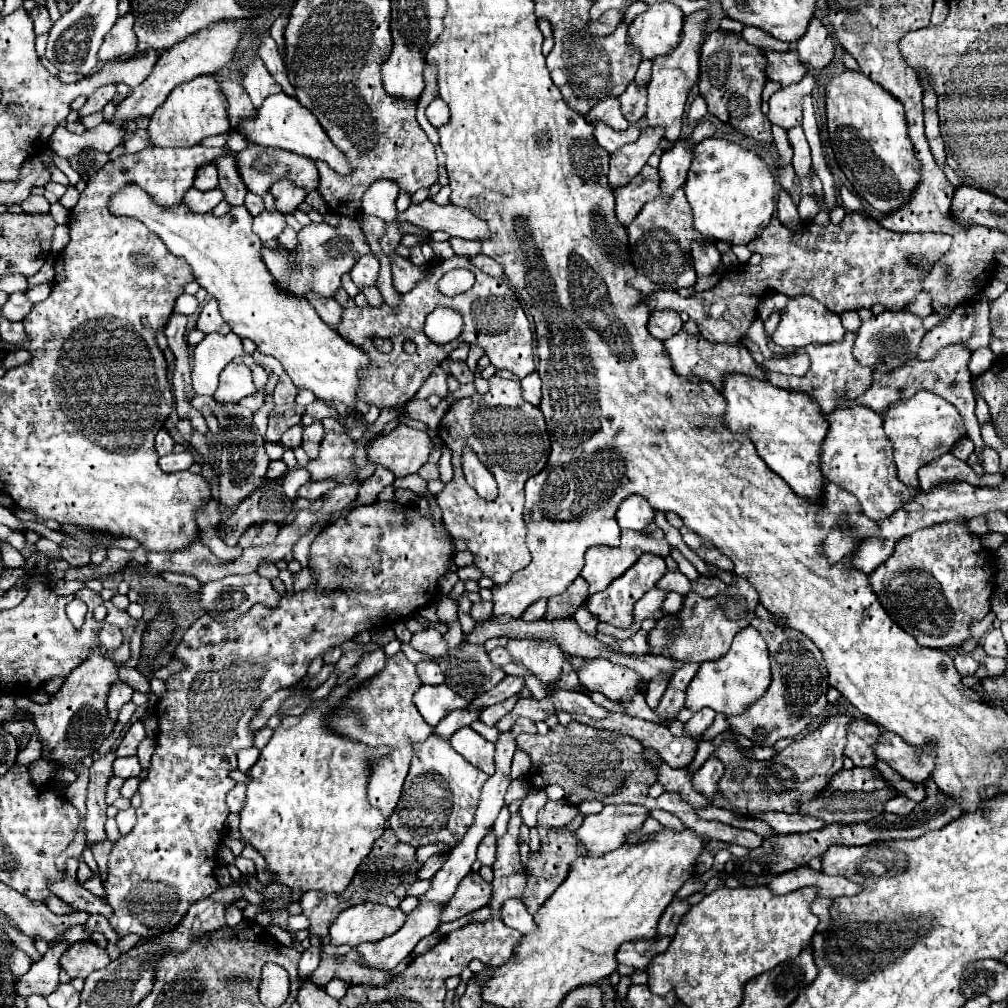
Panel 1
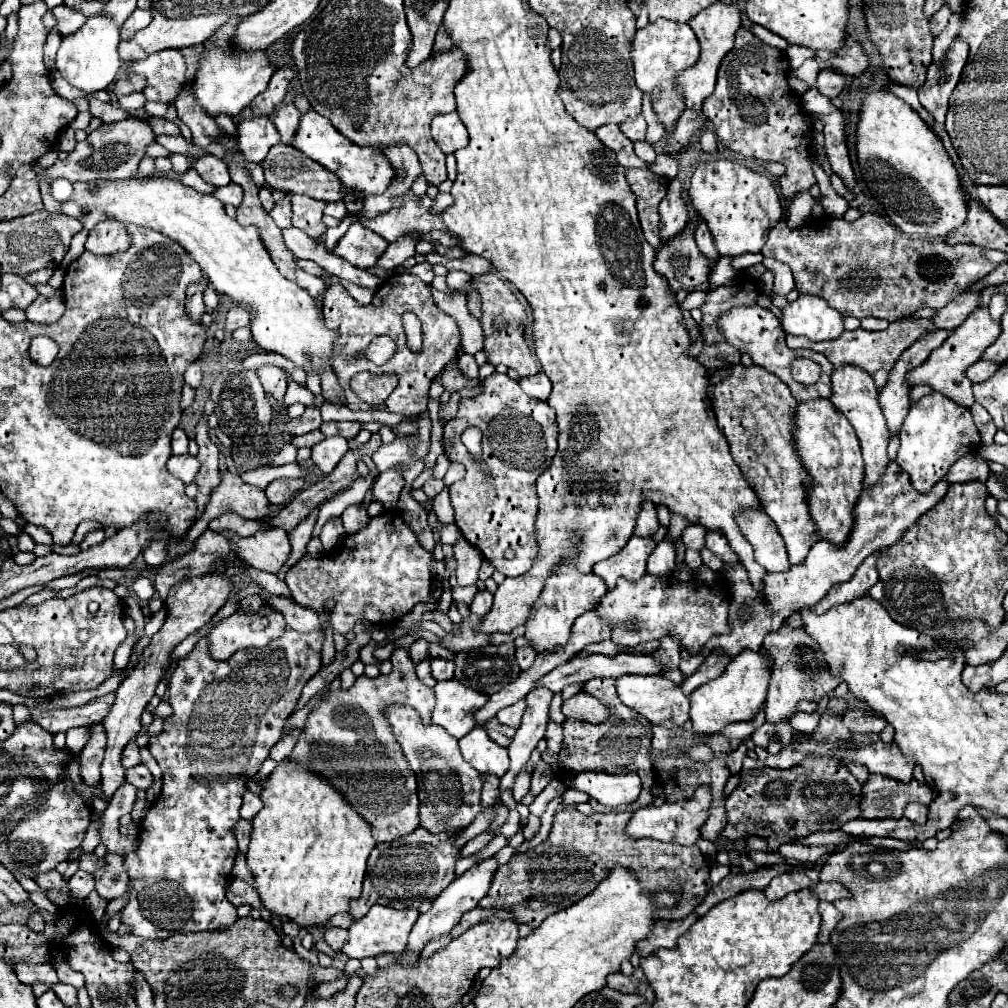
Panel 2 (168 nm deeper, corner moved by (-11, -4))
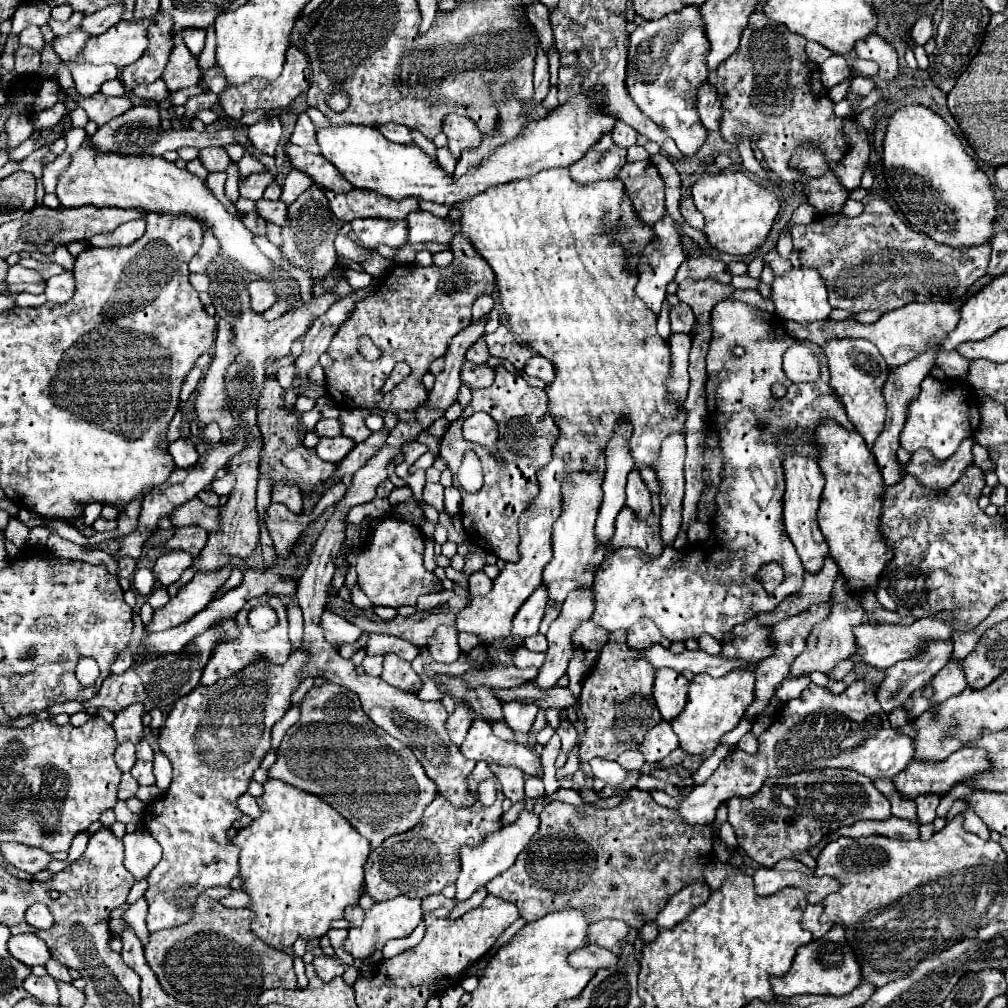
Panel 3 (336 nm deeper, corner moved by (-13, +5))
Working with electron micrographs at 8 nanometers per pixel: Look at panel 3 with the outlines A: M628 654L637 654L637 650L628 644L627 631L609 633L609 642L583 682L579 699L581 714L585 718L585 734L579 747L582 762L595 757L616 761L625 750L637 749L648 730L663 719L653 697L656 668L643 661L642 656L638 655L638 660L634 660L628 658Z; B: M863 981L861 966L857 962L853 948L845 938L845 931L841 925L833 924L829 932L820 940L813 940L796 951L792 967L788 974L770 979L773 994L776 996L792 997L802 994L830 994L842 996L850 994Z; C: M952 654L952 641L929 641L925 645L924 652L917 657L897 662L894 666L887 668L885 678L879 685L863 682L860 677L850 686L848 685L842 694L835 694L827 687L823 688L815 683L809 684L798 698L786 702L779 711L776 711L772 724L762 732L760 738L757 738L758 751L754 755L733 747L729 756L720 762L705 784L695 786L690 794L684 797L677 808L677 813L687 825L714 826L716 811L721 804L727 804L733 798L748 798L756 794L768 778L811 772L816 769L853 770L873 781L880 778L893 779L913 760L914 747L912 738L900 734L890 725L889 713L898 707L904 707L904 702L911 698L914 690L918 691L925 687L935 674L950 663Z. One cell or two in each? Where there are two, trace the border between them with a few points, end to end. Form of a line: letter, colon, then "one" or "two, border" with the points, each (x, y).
A: one
B: one
C: two, border (879, 685), (876, 691), (876, 701), (888, 713)

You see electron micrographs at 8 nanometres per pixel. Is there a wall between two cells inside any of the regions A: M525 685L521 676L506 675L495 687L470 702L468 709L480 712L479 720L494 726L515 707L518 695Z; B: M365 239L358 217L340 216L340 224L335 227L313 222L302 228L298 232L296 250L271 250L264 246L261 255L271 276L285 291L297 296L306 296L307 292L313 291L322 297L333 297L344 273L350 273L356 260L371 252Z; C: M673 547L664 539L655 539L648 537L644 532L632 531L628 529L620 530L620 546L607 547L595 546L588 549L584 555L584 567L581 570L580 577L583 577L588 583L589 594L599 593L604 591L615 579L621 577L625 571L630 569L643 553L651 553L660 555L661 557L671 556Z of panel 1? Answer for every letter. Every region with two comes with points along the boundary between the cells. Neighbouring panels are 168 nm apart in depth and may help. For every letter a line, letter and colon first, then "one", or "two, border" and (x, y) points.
A: two, border (514, 696), (485, 706), (480, 712)
B: one
C: one

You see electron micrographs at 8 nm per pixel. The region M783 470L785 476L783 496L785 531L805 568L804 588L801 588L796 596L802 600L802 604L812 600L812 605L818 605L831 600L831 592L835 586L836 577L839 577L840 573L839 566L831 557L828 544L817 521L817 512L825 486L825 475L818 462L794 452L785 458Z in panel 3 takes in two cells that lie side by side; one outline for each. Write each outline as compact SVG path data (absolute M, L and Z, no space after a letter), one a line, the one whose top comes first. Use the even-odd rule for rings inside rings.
M794 452L785 458L783 470L785 476L785 492L783 496L785 531L792 545L794 545L794 549L796 549L805 571L816 574L822 570L827 558L831 557L828 544L817 521L817 512L825 486L825 475L821 471L818 462Z
M828 557L820 572L810 574L805 571L804 588L801 588L796 596L802 600L802 604L812 600L812 605L818 605L831 600L831 592L839 573L838 564L832 557Z

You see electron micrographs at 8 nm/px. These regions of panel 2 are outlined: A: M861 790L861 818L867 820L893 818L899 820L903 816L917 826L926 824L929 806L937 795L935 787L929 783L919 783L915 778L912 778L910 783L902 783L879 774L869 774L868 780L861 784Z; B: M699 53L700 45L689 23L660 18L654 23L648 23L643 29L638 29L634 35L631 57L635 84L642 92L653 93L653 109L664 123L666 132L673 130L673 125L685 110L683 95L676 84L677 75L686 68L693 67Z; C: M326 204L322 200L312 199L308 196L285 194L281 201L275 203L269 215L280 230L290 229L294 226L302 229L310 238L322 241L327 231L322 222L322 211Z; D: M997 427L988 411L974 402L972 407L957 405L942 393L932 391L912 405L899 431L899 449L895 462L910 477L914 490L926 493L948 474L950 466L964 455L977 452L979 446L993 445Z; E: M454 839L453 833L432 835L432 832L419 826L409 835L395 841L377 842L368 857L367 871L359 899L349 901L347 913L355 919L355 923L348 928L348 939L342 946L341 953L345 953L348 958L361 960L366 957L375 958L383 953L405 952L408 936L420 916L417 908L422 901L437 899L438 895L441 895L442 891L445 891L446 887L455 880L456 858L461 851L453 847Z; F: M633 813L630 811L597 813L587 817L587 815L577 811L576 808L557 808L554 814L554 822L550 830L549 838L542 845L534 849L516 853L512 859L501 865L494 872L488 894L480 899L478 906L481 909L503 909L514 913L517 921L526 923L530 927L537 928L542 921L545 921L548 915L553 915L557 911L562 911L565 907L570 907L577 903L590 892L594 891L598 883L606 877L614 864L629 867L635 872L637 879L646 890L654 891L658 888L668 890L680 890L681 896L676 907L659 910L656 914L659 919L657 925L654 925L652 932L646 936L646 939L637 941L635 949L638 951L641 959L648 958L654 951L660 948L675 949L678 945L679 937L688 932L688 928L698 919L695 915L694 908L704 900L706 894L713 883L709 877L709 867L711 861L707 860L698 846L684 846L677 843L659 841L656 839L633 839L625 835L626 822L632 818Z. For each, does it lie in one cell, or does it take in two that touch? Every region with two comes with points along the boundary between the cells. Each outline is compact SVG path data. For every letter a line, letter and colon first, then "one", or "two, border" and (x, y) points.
A: two, border (928, 806), (916, 801), (910, 802), (904, 808), (903, 815)
B: one
C: two, border (290, 196), (290, 221), (293, 225)
D: two, border (969, 408), (975, 426), (981, 443)
E: two, border (416, 909), (397, 909), (375, 903), (355, 920)
F: two, border (692, 913), (690, 912), (684, 918), (659, 920)

